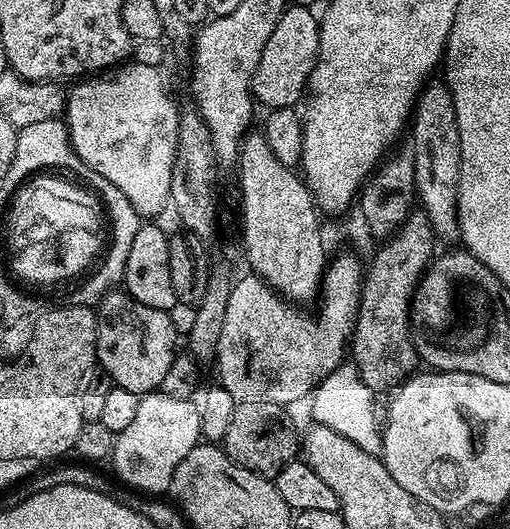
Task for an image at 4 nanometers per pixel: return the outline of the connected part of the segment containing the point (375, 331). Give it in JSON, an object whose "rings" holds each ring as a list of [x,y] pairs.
{"rings":[[[421,210],[411,211],[410,217],[392,235],[377,245],[378,253],[365,265],[362,278],[362,293],[358,303],[358,321],[354,323],[354,334],[348,345],[352,363],[360,370],[360,378],[372,390],[387,388],[393,390],[419,367],[418,351],[410,337],[410,302],[414,299],[422,275],[436,255],[436,237],[428,214]]]}

